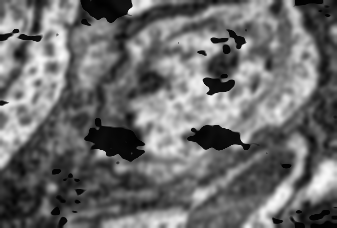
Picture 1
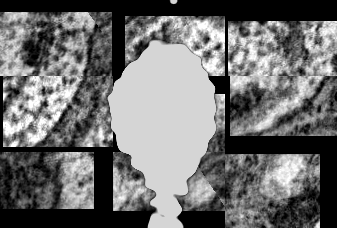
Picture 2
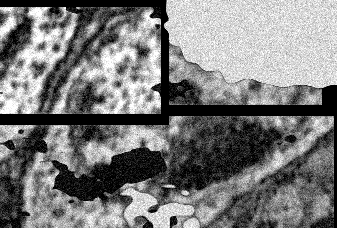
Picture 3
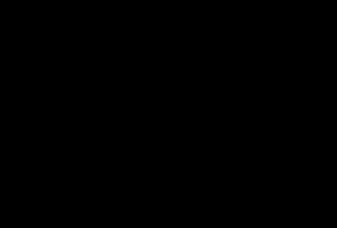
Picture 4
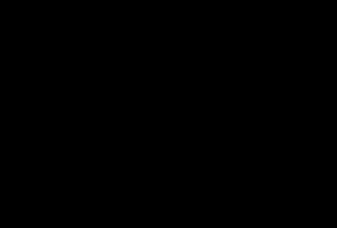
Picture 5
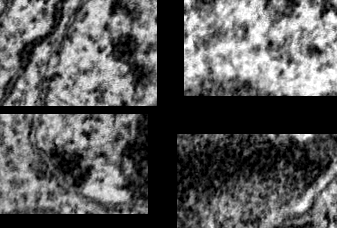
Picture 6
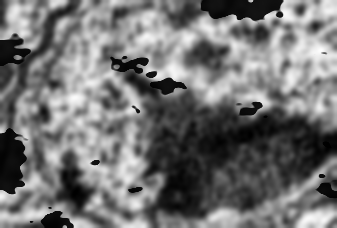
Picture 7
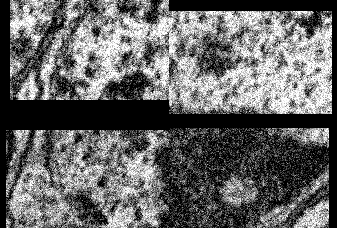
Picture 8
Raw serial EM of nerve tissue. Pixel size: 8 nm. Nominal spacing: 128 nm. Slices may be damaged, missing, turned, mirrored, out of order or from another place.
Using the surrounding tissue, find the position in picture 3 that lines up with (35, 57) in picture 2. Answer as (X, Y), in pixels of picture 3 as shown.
(18, 36)

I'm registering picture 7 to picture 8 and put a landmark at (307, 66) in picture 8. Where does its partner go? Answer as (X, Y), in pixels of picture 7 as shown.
(301, 62)

